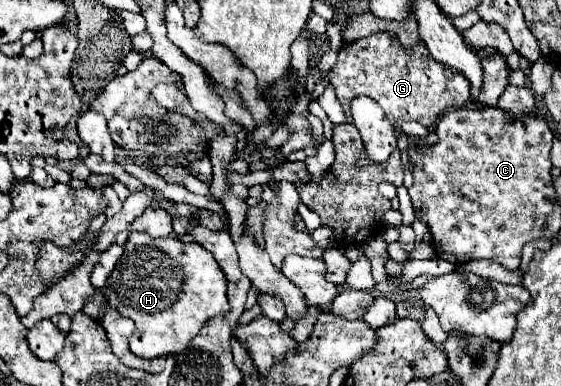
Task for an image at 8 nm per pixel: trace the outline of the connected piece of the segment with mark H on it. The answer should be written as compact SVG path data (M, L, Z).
M131 233L107 287L103 289L111 307L135 321L129 349L145 359L181 353L191 339L215 315L227 313L227 277L215 257L199 243L183 243L177 237L153 239Z

